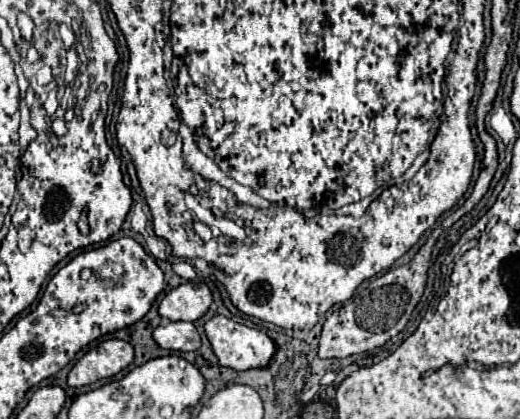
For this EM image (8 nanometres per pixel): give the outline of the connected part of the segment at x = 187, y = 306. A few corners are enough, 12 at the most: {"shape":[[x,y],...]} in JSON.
{"shape":[[187,282],[165,294],[159,314],[195,322],[209,310],[207,284]]}

